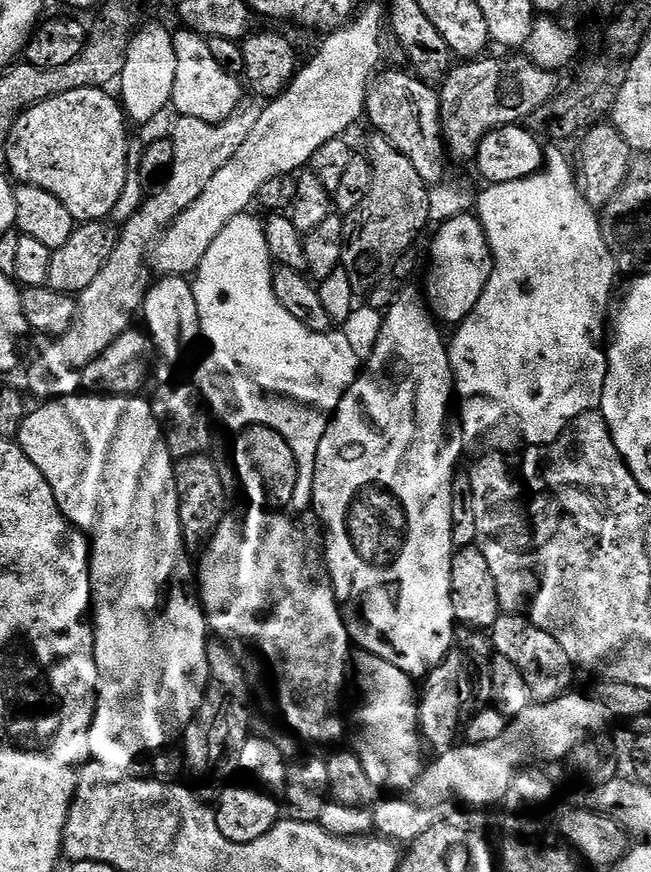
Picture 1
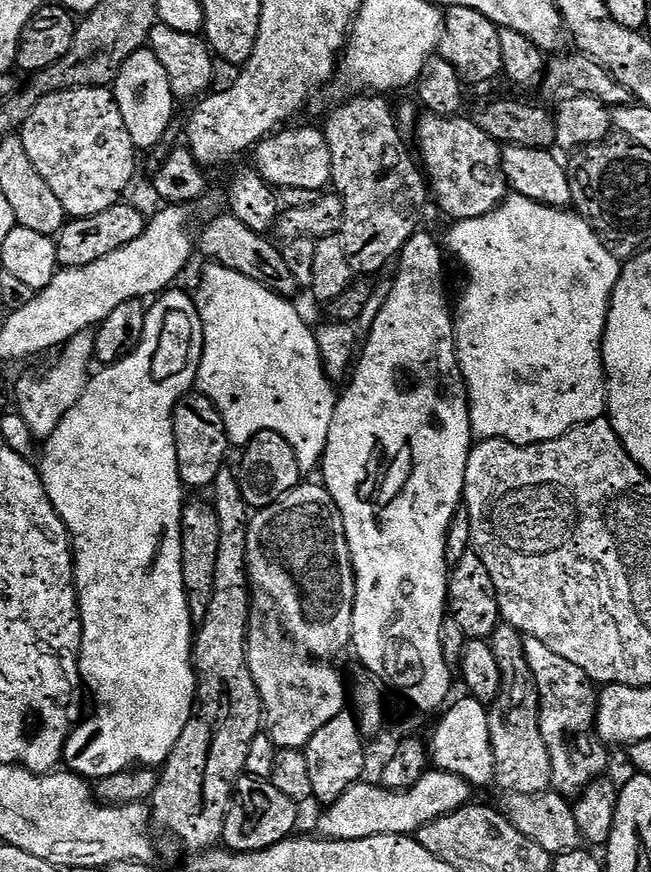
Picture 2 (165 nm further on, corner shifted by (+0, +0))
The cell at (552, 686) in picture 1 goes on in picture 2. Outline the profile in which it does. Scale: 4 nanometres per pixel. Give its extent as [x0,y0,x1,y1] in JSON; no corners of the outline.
[524,636,609,798]

